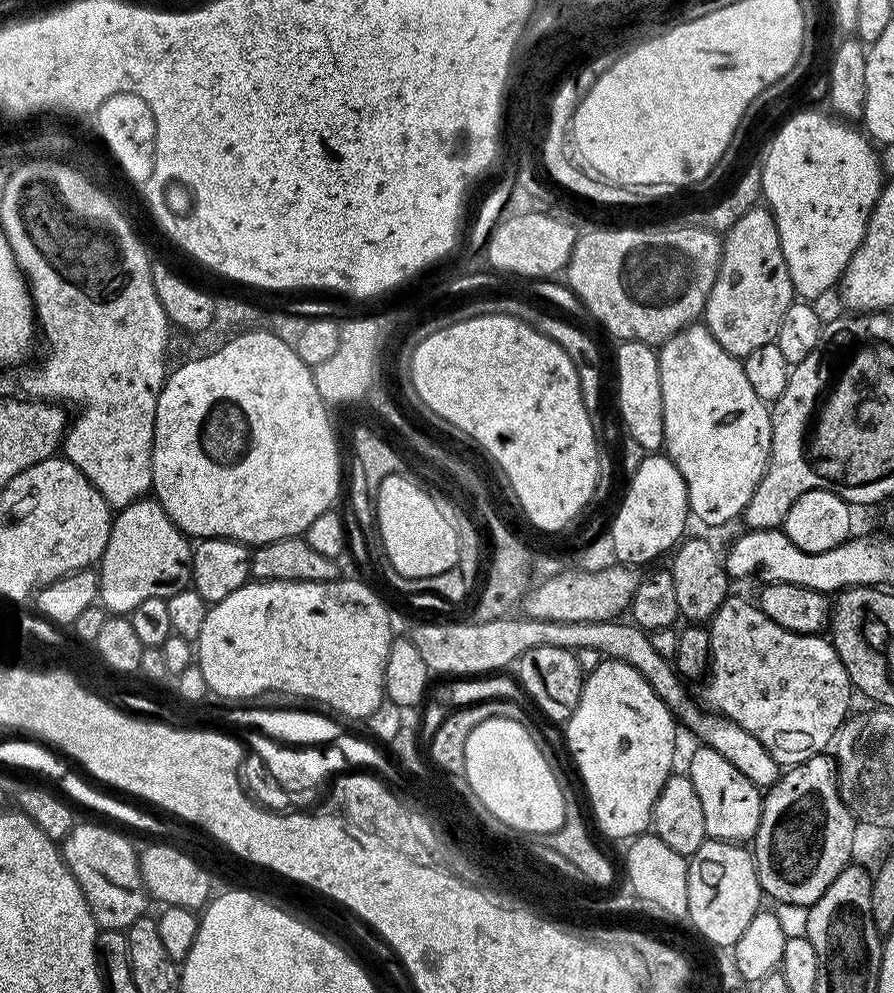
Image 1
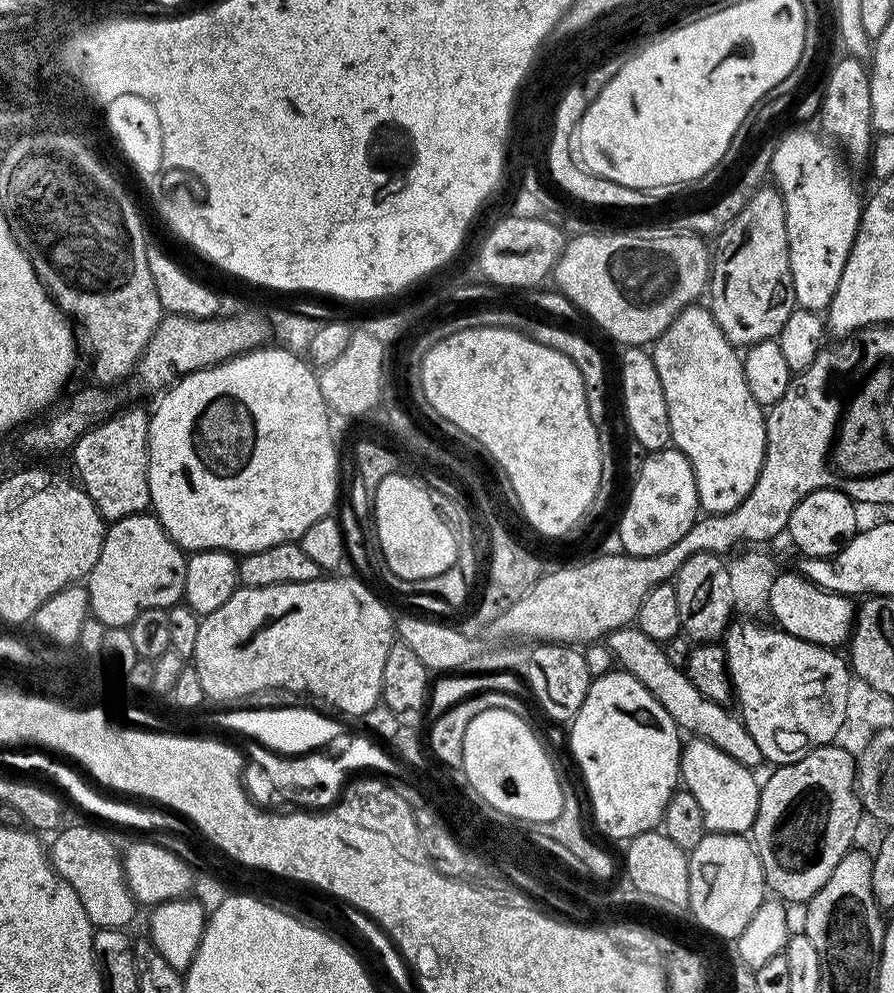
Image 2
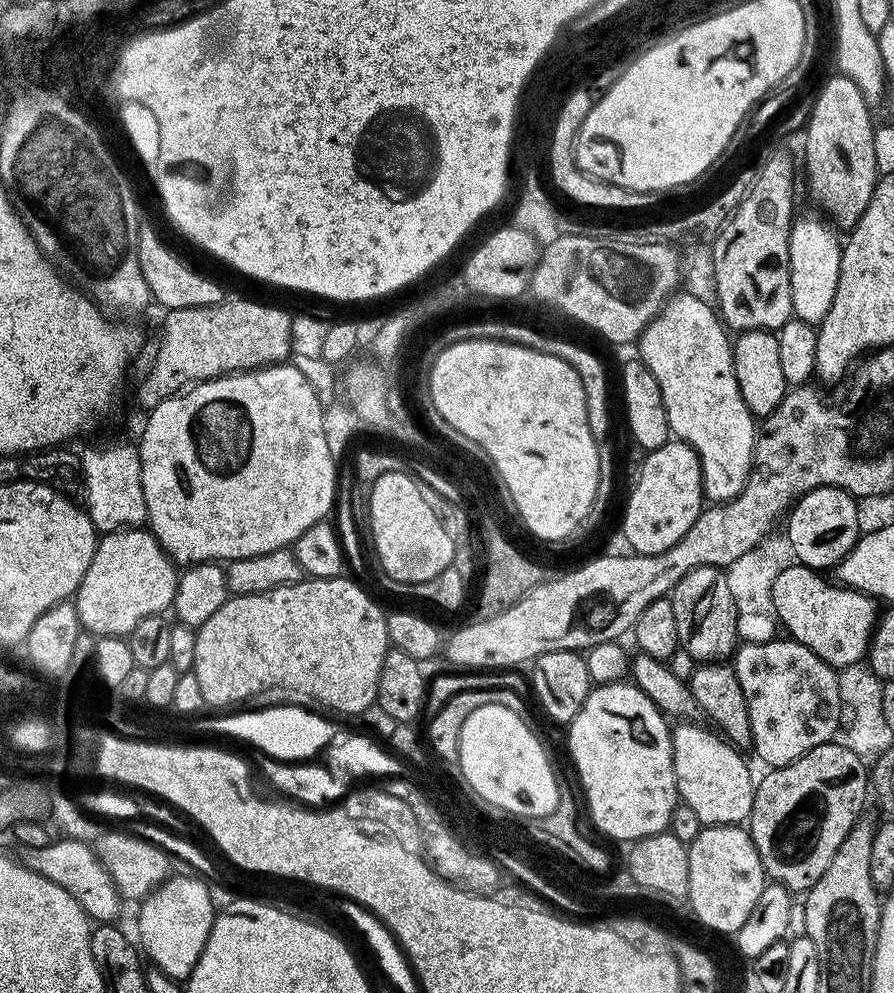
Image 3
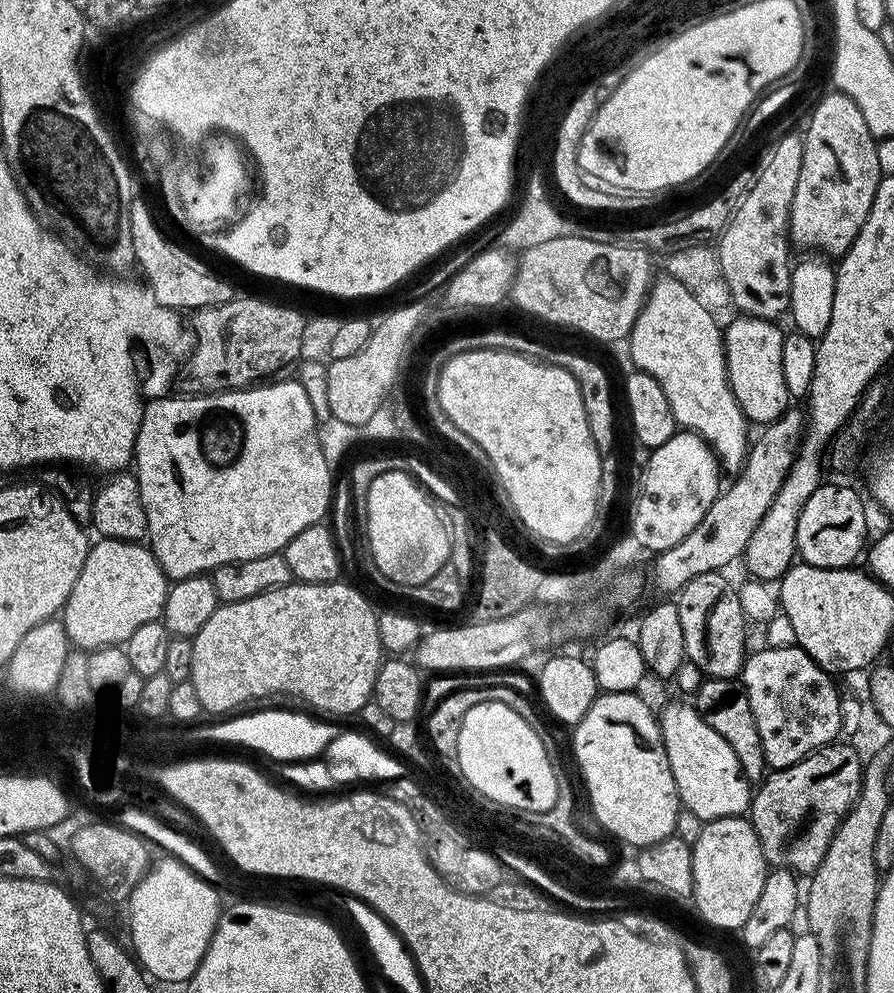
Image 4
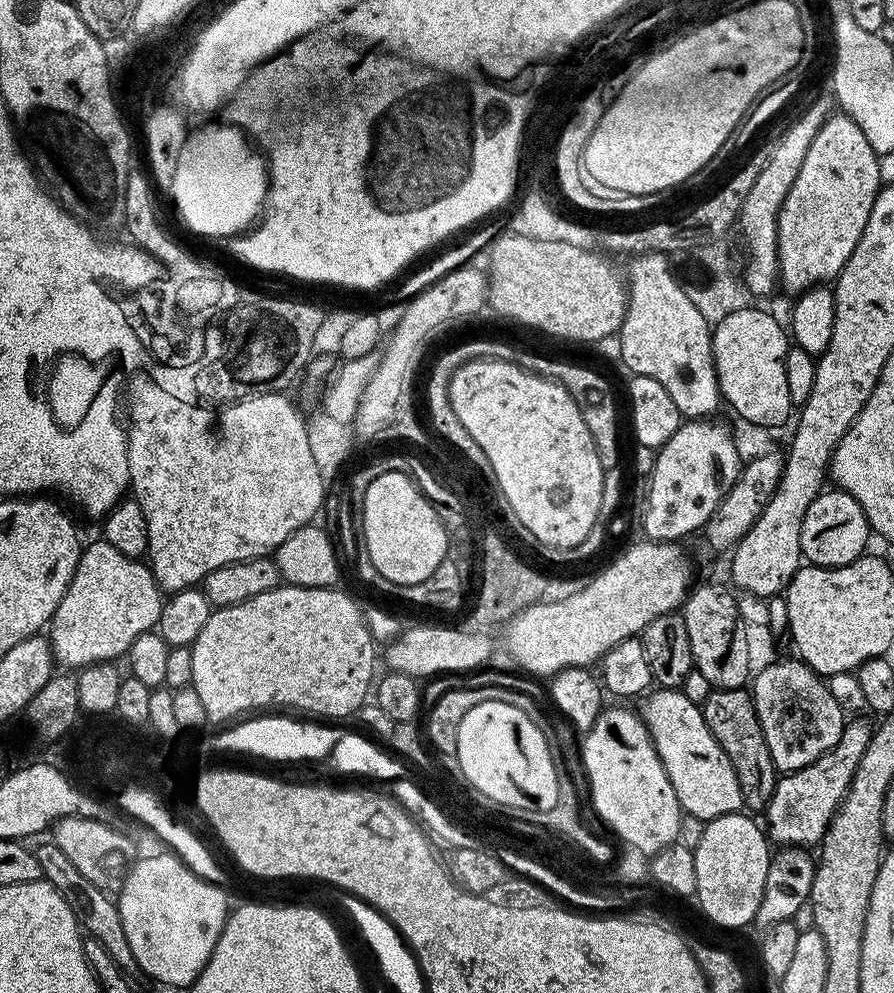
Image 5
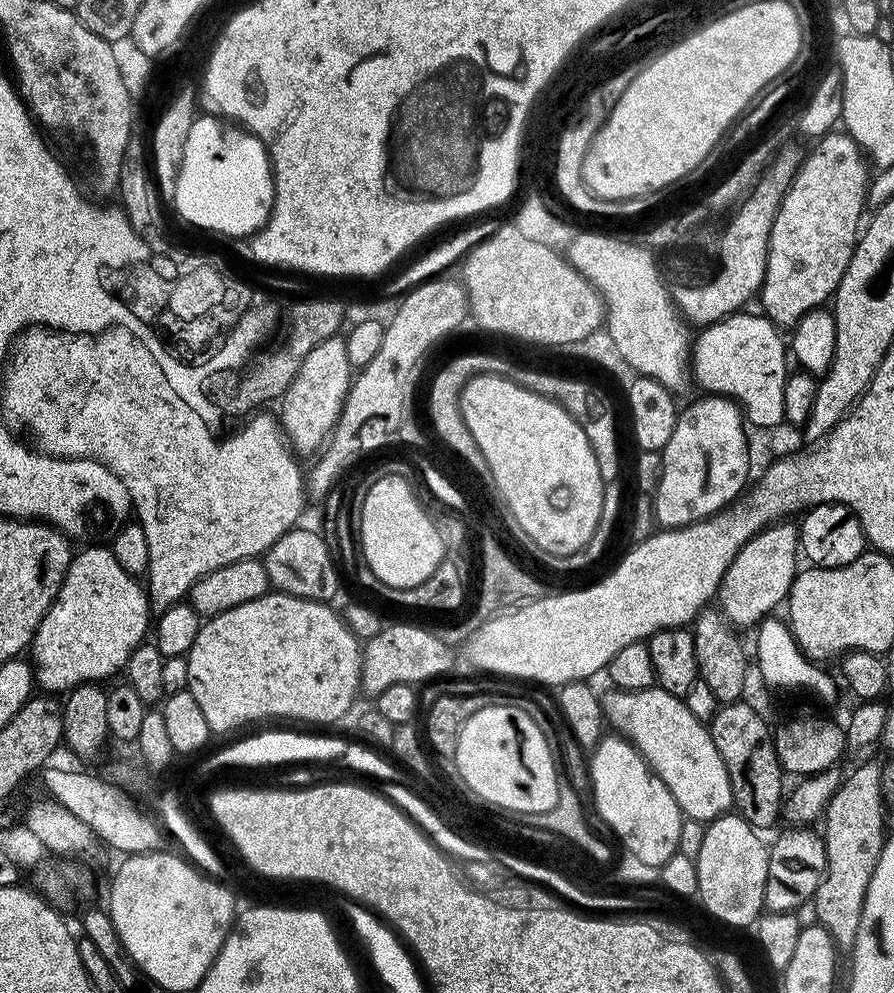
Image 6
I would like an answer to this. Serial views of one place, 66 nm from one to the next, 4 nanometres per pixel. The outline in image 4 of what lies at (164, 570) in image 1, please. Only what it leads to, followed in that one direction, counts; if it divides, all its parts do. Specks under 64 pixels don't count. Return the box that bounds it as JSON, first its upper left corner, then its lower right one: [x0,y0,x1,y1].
[62,539,170,650]

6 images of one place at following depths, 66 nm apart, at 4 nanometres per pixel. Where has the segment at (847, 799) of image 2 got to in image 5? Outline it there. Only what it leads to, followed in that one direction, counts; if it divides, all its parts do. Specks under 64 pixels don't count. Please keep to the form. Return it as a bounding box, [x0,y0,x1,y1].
[766,719,873,846]

